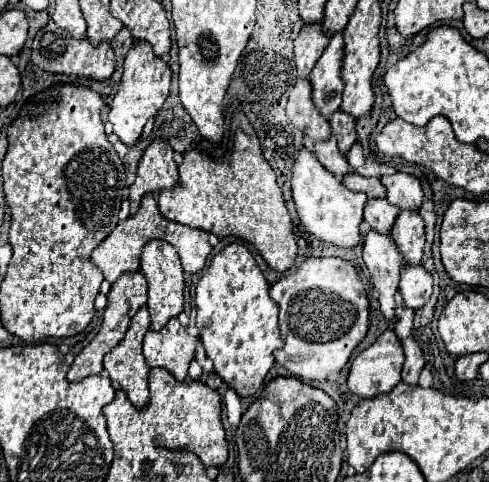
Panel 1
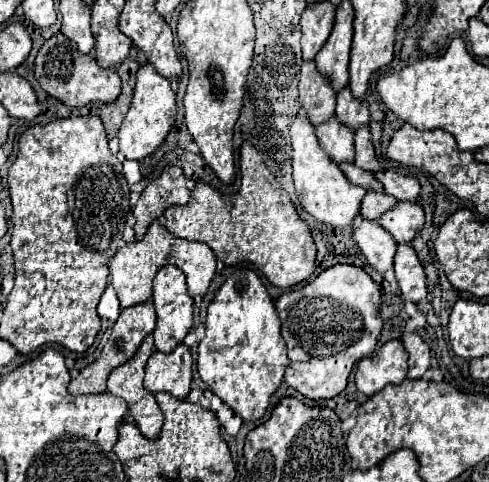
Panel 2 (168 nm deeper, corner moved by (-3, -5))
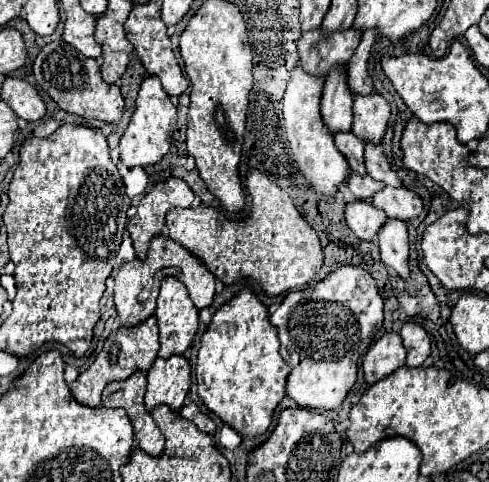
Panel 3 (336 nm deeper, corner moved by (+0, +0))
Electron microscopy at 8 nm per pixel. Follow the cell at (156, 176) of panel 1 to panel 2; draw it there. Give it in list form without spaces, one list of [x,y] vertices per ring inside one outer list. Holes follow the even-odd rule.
[[[170,166],[162,172],[162,176],[148,184],[146,190],[142,192],[138,206],[134,208],[134,218],[136,218],[136,240],[140,240],[148,226],[164,214],[168,206],[174,204],[188,204],[190,200],[190,190],[186,186],[186,176],[178,166]]]

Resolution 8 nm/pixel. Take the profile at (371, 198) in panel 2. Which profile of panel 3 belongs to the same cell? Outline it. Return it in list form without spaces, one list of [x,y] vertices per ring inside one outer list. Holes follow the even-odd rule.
[[[351,173],[347,187],[349,187],[349,191],[351,191],[359,201],[369,201],[377,191],[381,191],[381,189],[385,187],[385,183],[375,181],[375,179],[371,179],[369,175],[361,177],[361,175],[357,175],[357,173]]]

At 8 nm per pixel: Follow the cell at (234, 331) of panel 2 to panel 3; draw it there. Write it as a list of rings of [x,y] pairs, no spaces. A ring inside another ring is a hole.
[[[243,285],[231,301],[215,311],[201,337],[195,367],[197,393],[205,407],[229,423],[239,435],[255,437],[271,425],[273,411],[285,397],[287,375],[289,365],[279,355],[277,329],[269,321],[269,309],[257,299],[251,285]]]

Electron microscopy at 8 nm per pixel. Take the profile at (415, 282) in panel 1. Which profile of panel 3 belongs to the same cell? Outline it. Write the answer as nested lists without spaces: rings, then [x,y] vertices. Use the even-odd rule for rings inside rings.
[[[387,221],[385,229],[379,233],[379,249],[381,261],[395,269],[395,273],[403,279],[411,277],[409,271],[409,237],[403,221]]]

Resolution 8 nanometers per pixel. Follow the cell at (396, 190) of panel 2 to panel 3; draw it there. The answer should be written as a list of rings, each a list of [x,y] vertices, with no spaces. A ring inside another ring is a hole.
[[[365,145],[365,167],[373,179],[383,181],[391,187],[403,187],[403,181],[389,167],[389,161],[385,159],[381,145]]]

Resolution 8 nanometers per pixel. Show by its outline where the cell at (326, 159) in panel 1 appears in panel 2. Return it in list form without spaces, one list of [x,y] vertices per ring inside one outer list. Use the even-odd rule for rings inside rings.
[[[336,116],[316,126],[316,136],[334,162],[354,162],[354,132]]]

